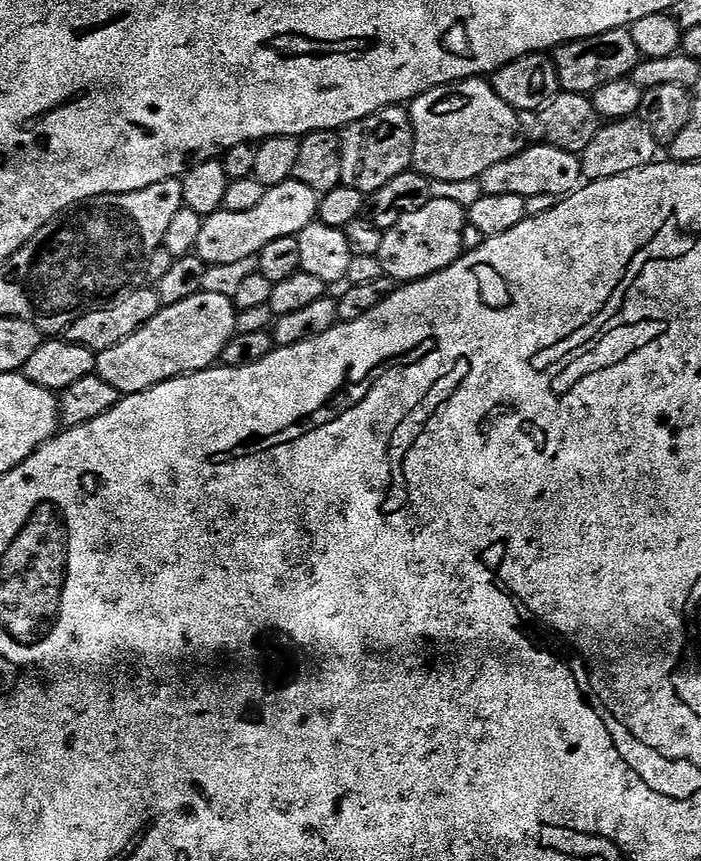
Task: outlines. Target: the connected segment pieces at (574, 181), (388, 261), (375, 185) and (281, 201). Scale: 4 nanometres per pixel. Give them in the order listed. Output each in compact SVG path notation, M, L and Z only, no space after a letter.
M547 142L526 146L514 158L506 158L506 162L498 162L498 166L490 166L486 174L479 178L483 195L518 194L522 197L550 194L557 198L572 195L581 187L584 171L577 153L556 148Z
M432 199L426 202L426 206L422 206L422 210L406 214L406 218L384 229L382 250L378 250L376 255L382 262L384 274L401 285L406 285L446 270L465 251L462 242L465 223L466 208L458 202L448 200Z
M404 106L383 108L353 124L347 124L339 133L342 150L342 185L365 194L382 190L390 178L412 168L414 130L409 109Z
M295 178L287 180L278 186L267 189L262 202L258 202L258 206L254 206L254 210L242 210L241 212L225 212L221 210L215 212L212 216L204 217L202 234L198 234L195 255L200 256L207 265L239 262L242 258L259 256L260 252L269 242L274 242L274 238L299 236L302 230L306 230L306 226L314 223L319 211L320 196L314 190L310 190L310 186L298 182Z

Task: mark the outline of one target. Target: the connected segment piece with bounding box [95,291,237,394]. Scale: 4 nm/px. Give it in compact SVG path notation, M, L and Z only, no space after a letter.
M200 291L177 304L161 307L160 313L126 342L102 350L96 358L95 375L121 394L145 392L174 376L201 372L217 363L230 338L236 335L236 305L231 296Z

